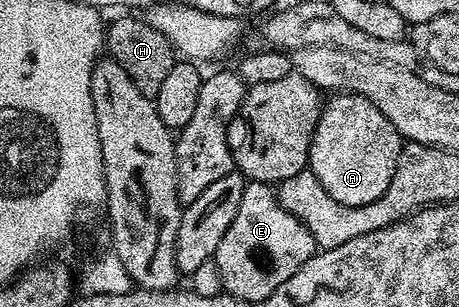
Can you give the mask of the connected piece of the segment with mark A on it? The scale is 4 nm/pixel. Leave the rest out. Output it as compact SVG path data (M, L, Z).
M336 93L323 104L308 150L307 170L318 177L322 189L342 205L361 207L378 201L394 178L402 140L398 129L366 97Z

